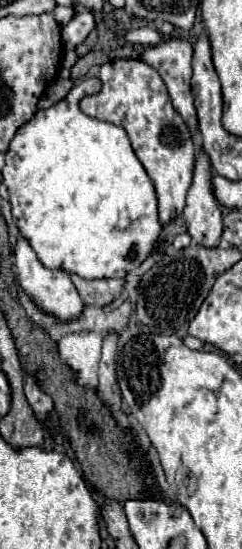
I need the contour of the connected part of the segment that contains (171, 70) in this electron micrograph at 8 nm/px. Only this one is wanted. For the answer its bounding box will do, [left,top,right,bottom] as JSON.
[141,39,197,133]

